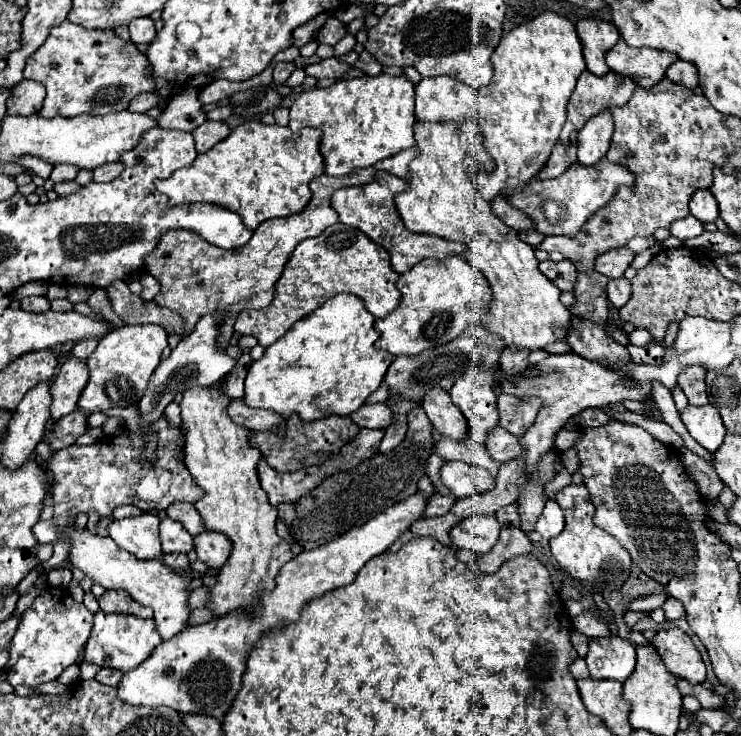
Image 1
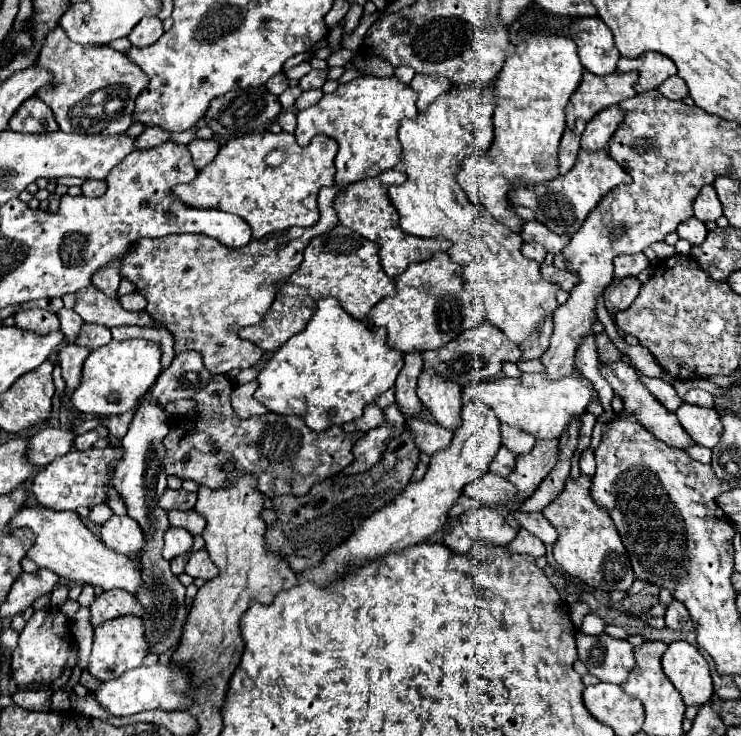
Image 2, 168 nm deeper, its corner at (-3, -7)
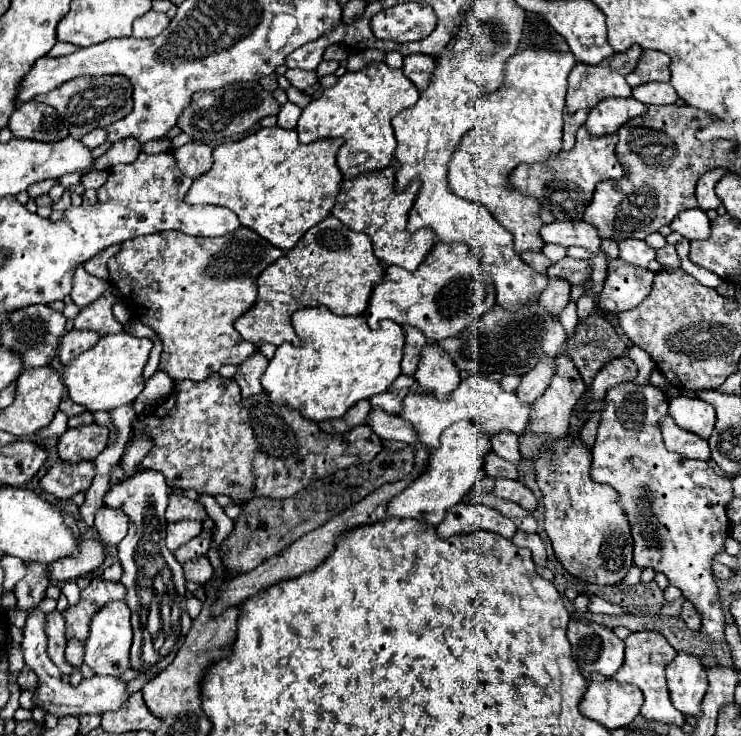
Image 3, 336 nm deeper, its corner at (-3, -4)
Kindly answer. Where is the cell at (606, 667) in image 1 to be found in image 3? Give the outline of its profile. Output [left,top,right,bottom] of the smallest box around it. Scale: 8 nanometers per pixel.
[568,620,624,678]

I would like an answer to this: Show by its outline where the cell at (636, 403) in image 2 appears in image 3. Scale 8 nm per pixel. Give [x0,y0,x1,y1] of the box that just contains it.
[660,414,710,460]

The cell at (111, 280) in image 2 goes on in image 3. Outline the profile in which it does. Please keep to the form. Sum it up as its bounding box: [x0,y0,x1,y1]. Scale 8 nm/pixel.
[84,246,120,280]

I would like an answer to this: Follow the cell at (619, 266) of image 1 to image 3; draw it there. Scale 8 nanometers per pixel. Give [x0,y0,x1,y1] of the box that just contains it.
[620,240,656,266]

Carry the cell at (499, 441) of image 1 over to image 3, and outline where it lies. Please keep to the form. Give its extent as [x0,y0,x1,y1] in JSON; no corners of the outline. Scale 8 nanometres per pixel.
[486,452,516,480]

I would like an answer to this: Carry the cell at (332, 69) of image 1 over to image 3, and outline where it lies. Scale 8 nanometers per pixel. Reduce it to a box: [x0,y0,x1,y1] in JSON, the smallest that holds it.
[286,70,318,90]

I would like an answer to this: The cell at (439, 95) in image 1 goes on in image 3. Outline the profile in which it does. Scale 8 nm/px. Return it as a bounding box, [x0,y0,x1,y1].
[402,54,436,92]

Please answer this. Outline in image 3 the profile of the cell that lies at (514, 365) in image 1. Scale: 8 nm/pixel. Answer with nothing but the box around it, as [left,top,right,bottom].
[540,278,570,318]

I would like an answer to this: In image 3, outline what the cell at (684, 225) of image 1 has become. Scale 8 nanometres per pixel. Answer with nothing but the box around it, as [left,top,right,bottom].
[670,208,710,240]

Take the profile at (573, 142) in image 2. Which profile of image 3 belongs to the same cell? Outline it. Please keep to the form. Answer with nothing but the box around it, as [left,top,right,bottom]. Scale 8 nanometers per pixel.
[562,110,588,152]

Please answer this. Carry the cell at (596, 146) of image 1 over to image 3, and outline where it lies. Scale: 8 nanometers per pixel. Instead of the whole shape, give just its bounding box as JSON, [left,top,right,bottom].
[586,98,646,136]

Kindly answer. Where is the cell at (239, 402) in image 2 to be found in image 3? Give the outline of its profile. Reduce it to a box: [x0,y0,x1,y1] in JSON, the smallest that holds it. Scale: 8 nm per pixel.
[234,352,268,396]

